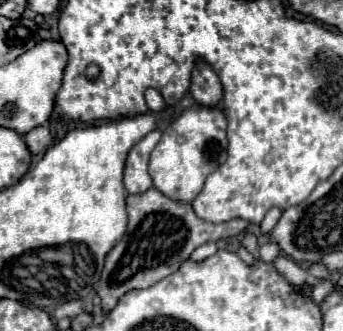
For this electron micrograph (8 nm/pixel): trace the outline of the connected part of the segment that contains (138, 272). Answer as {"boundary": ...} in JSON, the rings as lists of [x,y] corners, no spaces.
{"boundary":[[[148,189],[142,195],[126,197],[128,229],[124,237],[108,251],[106,265],[98,283],[98,297],[102,299],[102,313],[110,313],[118,299],[132,289],[148,289],[160,279],[172,275],[182,261],[186,261],[196,247],[206,241],[220,241],[236,237],[248,229],[248,221],[232,219],[226,223],[206,223],[198,219],[190,203],[178,203],[162,195],[158,189]]]}

